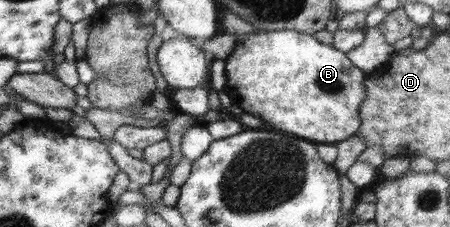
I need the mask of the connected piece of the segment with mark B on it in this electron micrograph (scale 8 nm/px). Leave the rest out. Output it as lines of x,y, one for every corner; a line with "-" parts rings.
292,29
253,32
239,36
232,52
224,59
225,85
223,91
233,106
261,121
273,123
273,127
305,141
316,144
336,144
352,137
358,131
358,109
364,96
365,74
358,66
351,65
342,51
331,45
323,45
311,34
297,33

